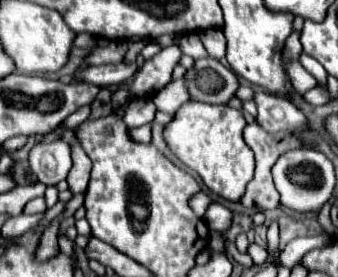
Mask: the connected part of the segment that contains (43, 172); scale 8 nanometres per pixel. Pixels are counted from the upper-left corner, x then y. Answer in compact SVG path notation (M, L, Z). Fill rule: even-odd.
M56 141L48 145L36 145L30 151L30 167L36 173L38 181L44 185L56 185L58 181L66 179L72 159L70 159L70 145L66 141Z

